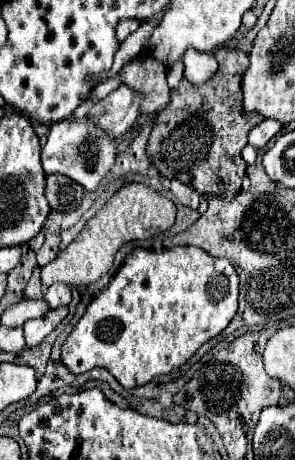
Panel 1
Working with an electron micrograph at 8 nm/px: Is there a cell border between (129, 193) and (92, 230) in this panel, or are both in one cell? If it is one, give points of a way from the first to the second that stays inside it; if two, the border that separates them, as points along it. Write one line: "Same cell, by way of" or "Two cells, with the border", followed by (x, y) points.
Same cell, by way of (114, 214)

